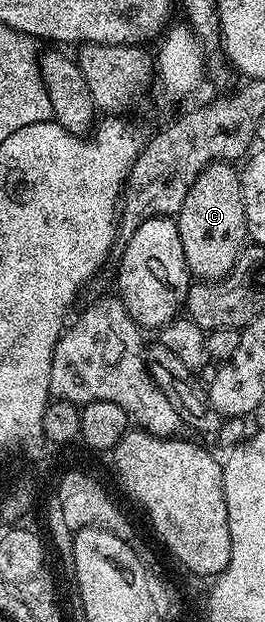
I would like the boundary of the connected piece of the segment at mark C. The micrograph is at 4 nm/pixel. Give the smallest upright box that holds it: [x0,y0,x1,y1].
[176,161,248,281]

